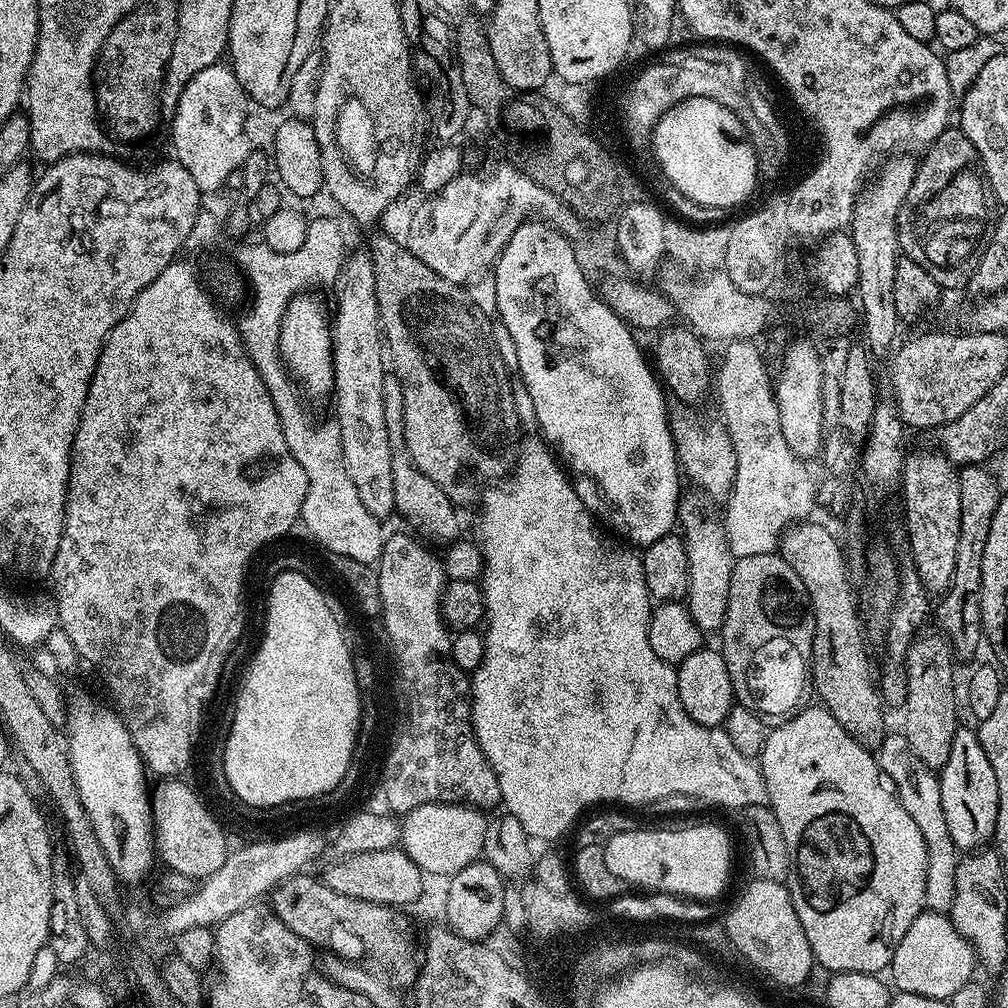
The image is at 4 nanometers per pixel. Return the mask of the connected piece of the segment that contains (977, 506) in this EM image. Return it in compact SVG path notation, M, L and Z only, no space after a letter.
M964 466L959 469L960 489L962 490L962 526L958 535L958 548L955 555L954 572L951 582L943 593L944 601L940 604L936 616L940 619L939 631L947 636L952 644L952 651L957 657L972 656L982 644L982 625L980 623L980 591L982 590L982 553L986 550L986 538L990 538L990 522L998 510L1002 488L1000 484L987 472L984 466Z

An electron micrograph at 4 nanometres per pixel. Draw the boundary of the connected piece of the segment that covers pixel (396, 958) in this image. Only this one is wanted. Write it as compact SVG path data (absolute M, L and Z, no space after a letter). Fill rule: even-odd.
M297 874L286 878L270 892L273 914L282 918L294 934L319 946L328 940L331 955L344 960L363 961L363 956L377 960L389 977L397 981L415 981L418 971L418 944L412 941L412 928L399 907L375 904L330 890L330 886L309 874ZM272 898L272 900L271 900ZM392 975L392 976L391 976ZM400 979L400 980L399 980Z

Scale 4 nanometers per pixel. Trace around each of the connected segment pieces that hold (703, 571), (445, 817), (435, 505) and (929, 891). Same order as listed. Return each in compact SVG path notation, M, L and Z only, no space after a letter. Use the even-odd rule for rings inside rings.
M688 494L681 497L678 505L678 524L681 531L682 528L684 530L682 539L684 549L687 550L690 570L686 607L699 628L706 634L712 634L719 631L721 625L724 624L734 557L729 550L728 540L725 538L723 523L717 517L714 519L704 515L698 497L688 496Z
M420 804L403 817L400 844L421 872L429 877L450 878L458 870L481 859L487 825L485 813L470 804Z
M385 371L382 380L382 406L385 411L386 436L391 450L391 472L394 474L394 510L406 520L419 539L426 542L453 543L460 535L457 507L446 498L445 491L436 482L417 470L405 438L405 398L401 380L396 372ZM460 532L460 533L459 533ZM432 540L432 541L428 541Z
M889 731L878 747L880 769L892 779L896 785L896 796L906 806L906 814L918 822L918 830L922 834L922 842L926 842L926 894L924 907L930 912L951 913L956 887L954 878L958 878L958 862L960 856L954 846L954 838L950 838L950 830L946 826L946 817L942 815L942 790L939 775L910 746L903 731Z

